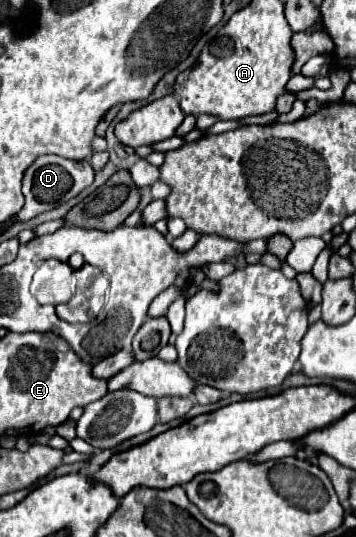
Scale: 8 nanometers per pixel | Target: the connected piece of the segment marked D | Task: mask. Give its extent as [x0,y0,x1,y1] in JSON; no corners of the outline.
[16,153,108,221]

